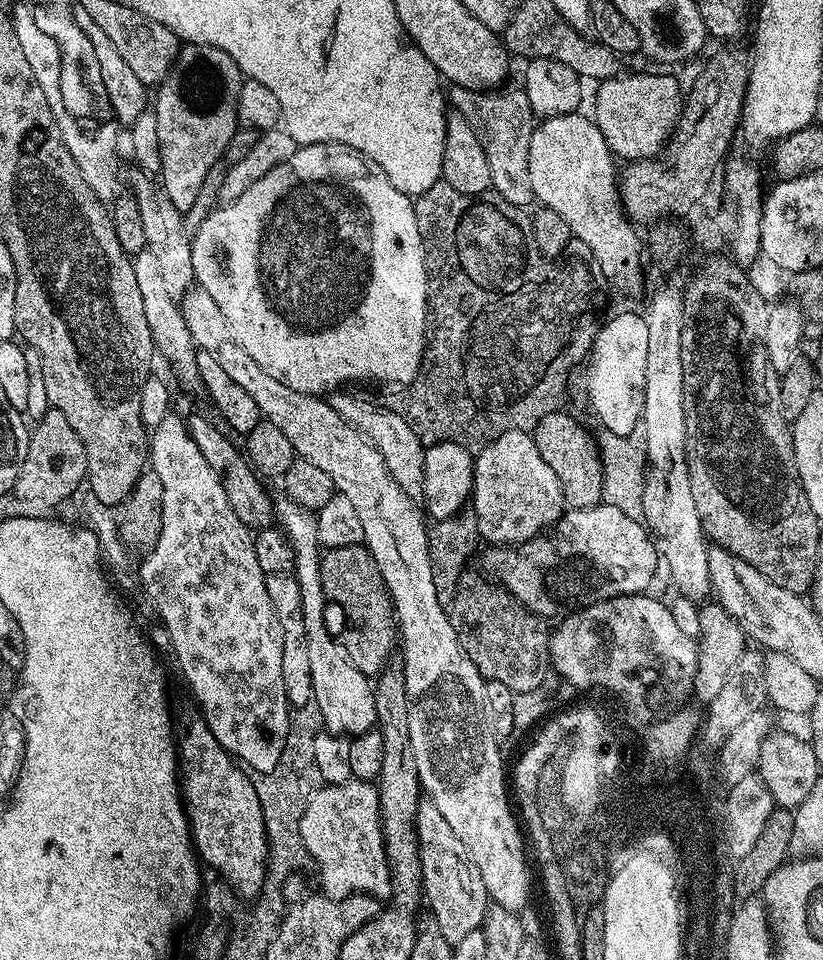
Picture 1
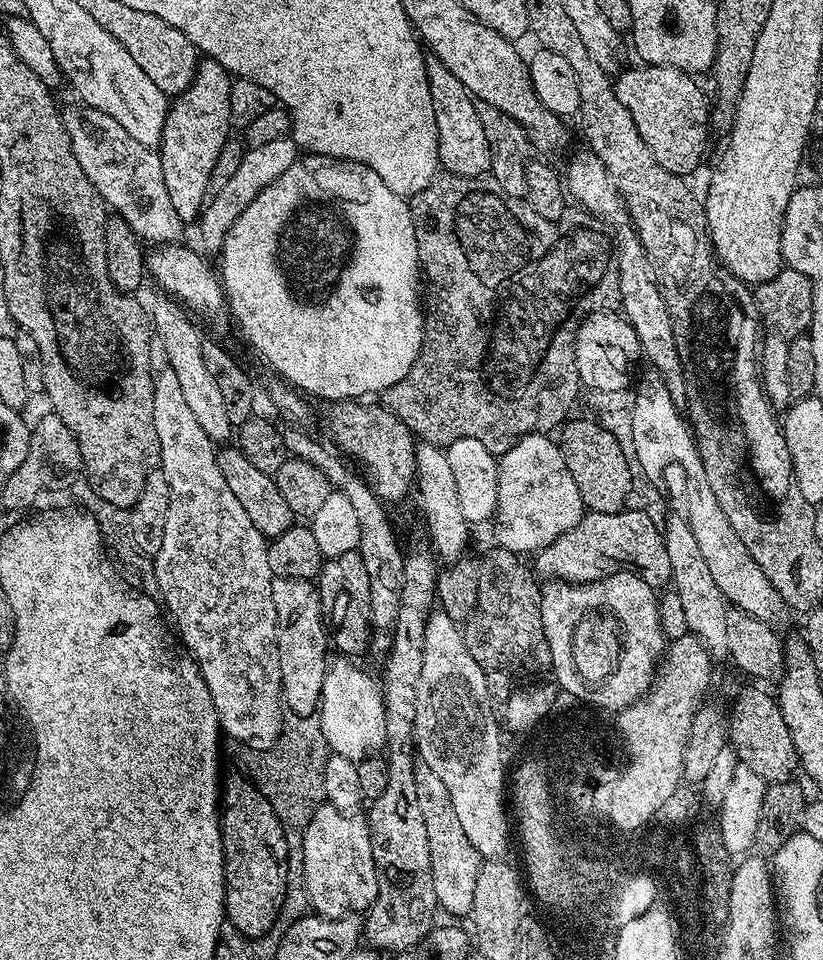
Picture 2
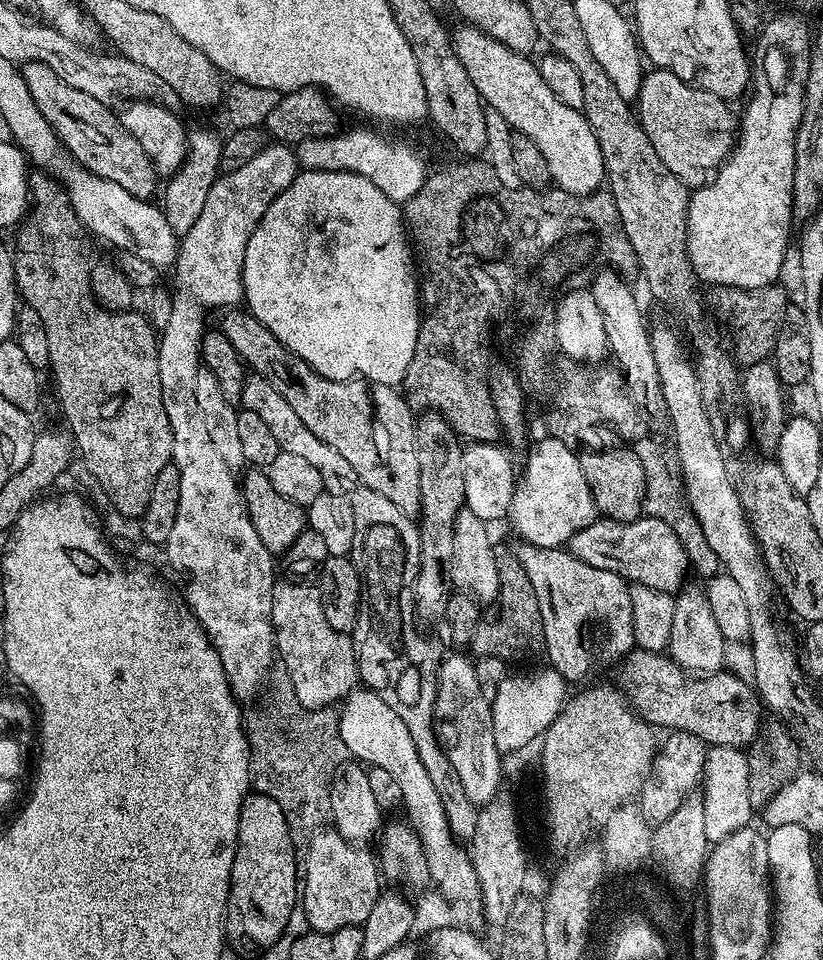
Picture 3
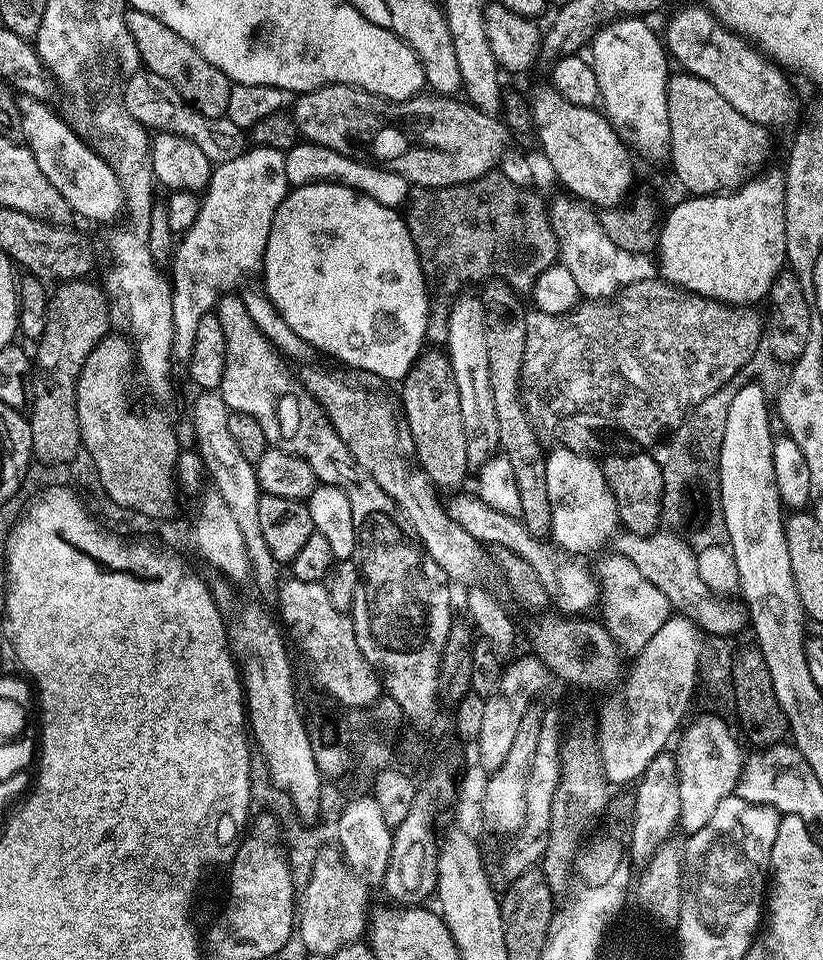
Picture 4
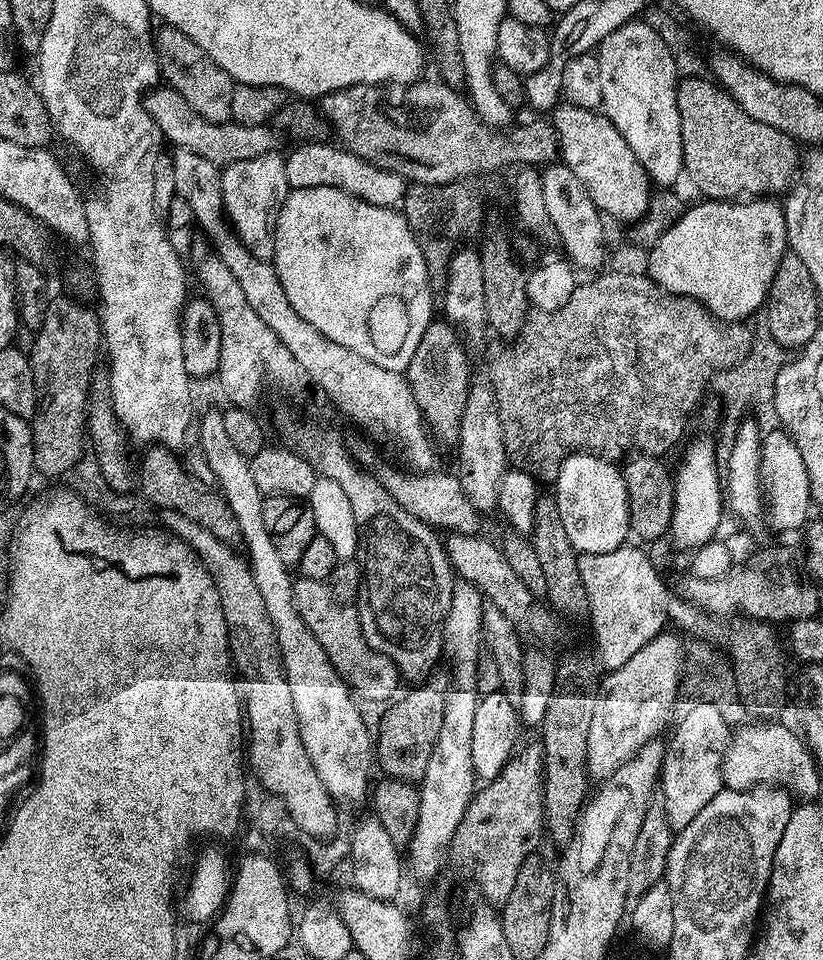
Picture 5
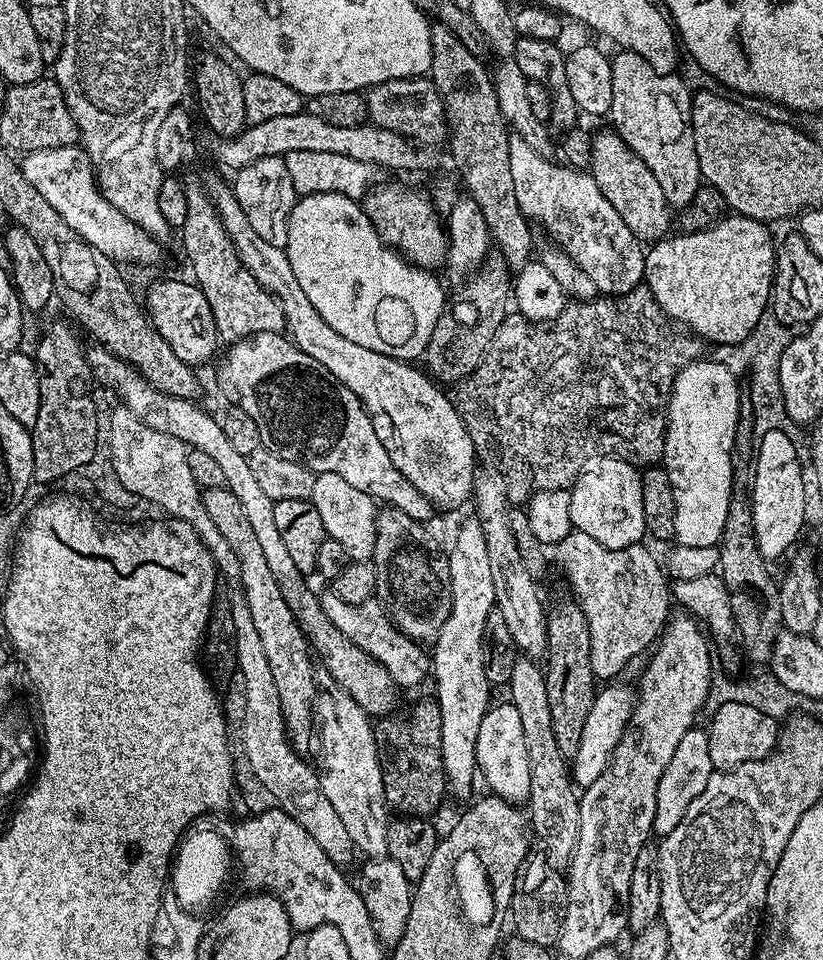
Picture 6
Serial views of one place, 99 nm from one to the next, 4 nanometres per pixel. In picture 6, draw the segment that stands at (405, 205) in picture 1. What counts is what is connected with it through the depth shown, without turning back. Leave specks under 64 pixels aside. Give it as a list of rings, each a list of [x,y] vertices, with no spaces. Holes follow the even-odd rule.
[[[342,194],[299,197],[288,215],[286,251],[290,270],[294,270],[298,286],[302,286],[302,294],[310,298],[310,306],[322,314],[330,330],[338,330],[342,338],[350,338],[350,342],[357,346],[378,350],[378,354],[386,354],[396,360],[416,362],[423,357],[430,334],[434,334],[434,325],[446,307],[445,285],[440,285],[431,271],[408,263],[400,253],[384,244],[357,201]]]

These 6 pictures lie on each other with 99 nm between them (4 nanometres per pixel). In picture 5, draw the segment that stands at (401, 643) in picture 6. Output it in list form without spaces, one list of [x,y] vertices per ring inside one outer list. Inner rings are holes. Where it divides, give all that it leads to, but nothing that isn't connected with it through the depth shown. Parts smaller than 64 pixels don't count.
[[[300,578],[293,583],[292,589],[296,609],[298,614],[302,614],[302,622],[306,622],[306,626],[312,631],[345,684],[361,701],[391,701],[397,695],[396,687],[402,684],[400,669],[389,656],[377,650],[369,641],[369,645],[364,641],[360,616],[352,609],[353,605],[333,600],[331,587],[322,580]]]

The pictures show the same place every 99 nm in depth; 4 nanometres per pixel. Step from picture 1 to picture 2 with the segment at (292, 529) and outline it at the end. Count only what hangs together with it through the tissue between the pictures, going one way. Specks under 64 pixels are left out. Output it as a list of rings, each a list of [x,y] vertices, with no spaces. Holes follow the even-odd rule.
[[[336,659],[329,663],[328,673],[322,682],[318,709],[322,734],[326,734],[326,742],[335,755],[359,762],[366,756],[379,753],[385,747],[384,697],[380,695],[379,683],[375,679],[371,680],[362,669],[355,668],[351,659]]]

